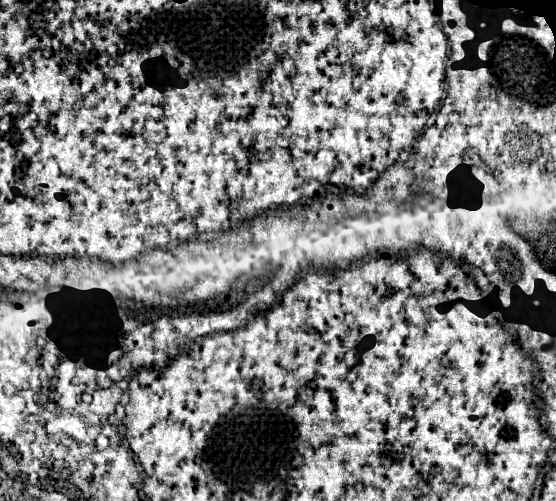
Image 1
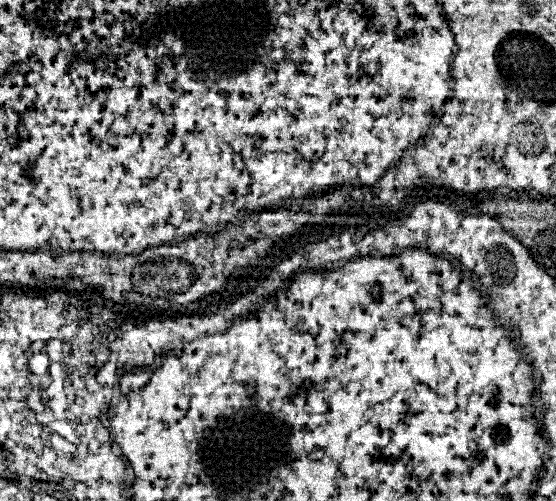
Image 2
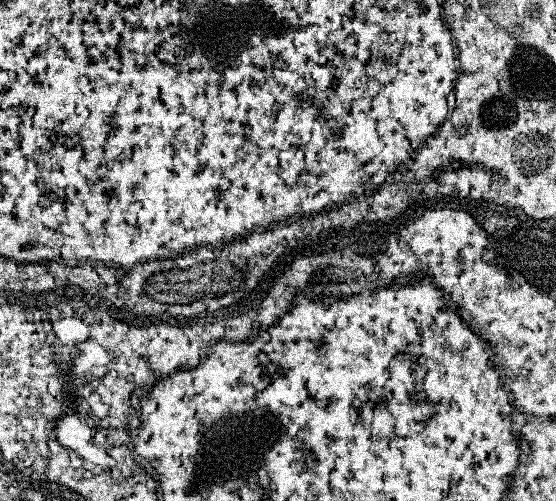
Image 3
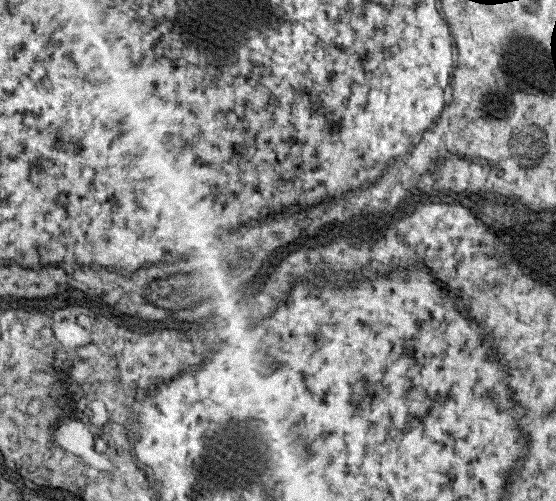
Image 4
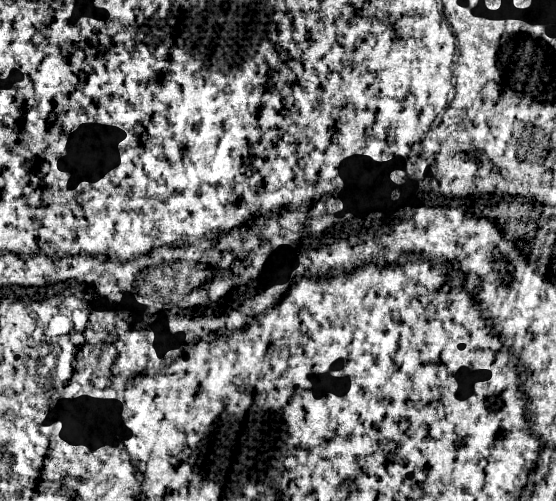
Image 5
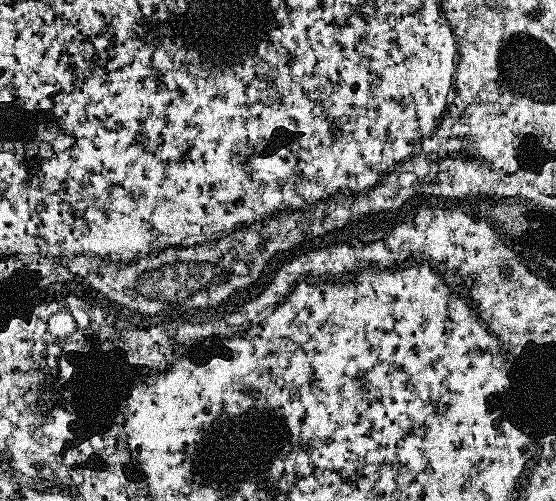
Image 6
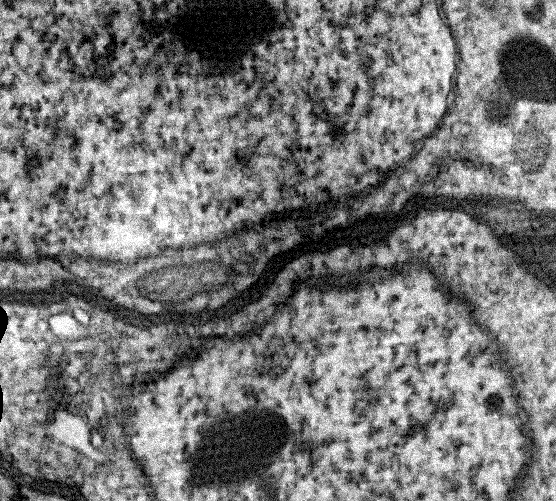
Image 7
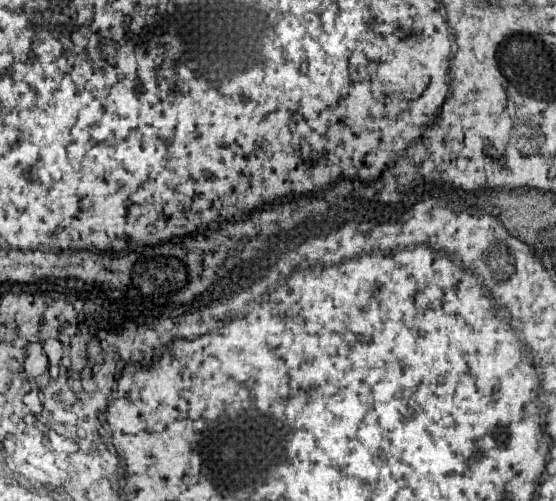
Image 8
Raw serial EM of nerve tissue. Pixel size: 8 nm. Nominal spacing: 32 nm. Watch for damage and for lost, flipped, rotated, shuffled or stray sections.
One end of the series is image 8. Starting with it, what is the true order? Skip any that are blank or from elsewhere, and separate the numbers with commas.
8, 2, 1, 5, 6, 7, 4, 3

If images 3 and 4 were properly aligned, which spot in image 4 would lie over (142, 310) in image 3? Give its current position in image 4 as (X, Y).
(145, 316)

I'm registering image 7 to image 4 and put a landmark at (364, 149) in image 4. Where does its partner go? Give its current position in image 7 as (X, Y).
(367, 155)

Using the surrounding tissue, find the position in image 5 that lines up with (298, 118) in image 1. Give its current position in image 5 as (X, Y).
(305, 116)

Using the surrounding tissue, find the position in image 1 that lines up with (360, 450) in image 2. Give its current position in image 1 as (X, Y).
(367, 448)

